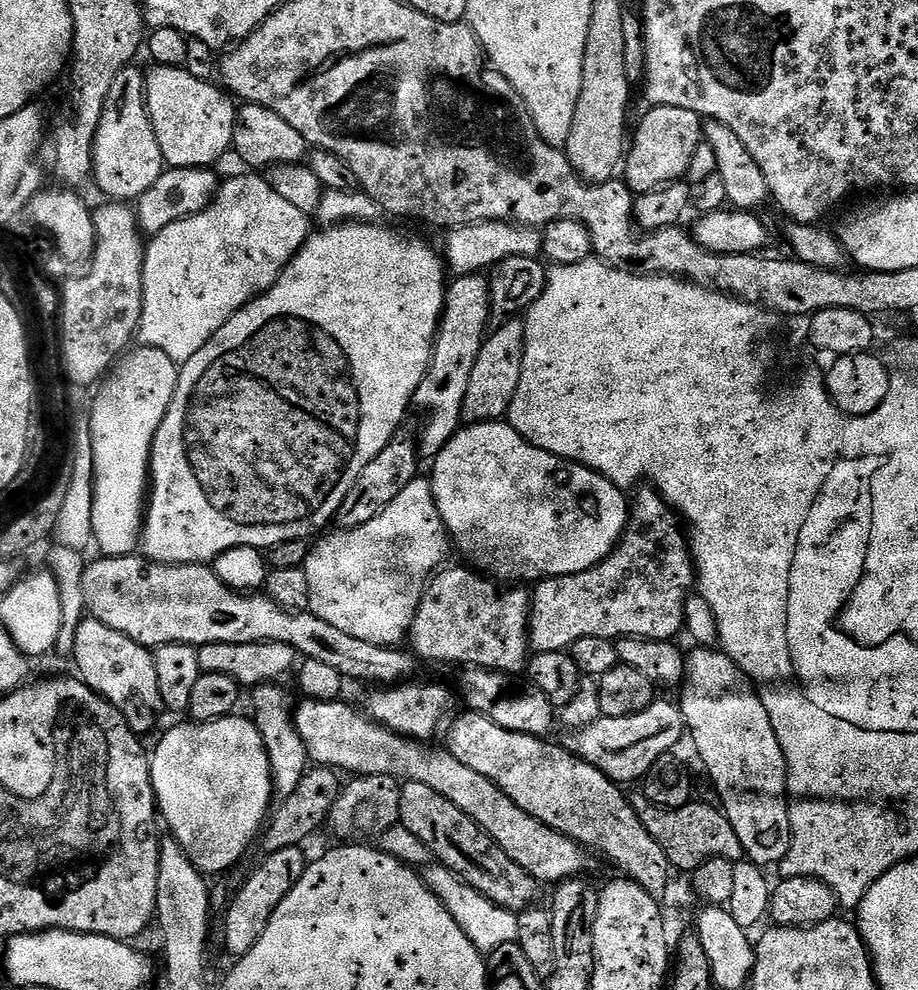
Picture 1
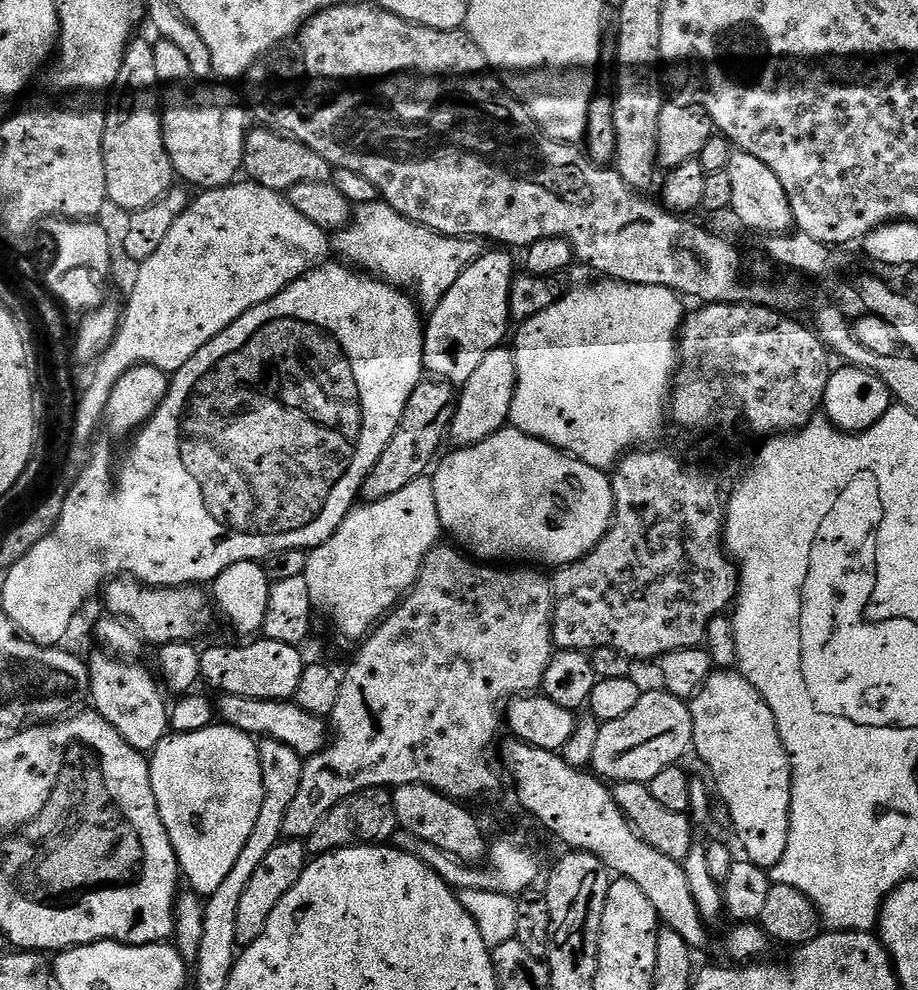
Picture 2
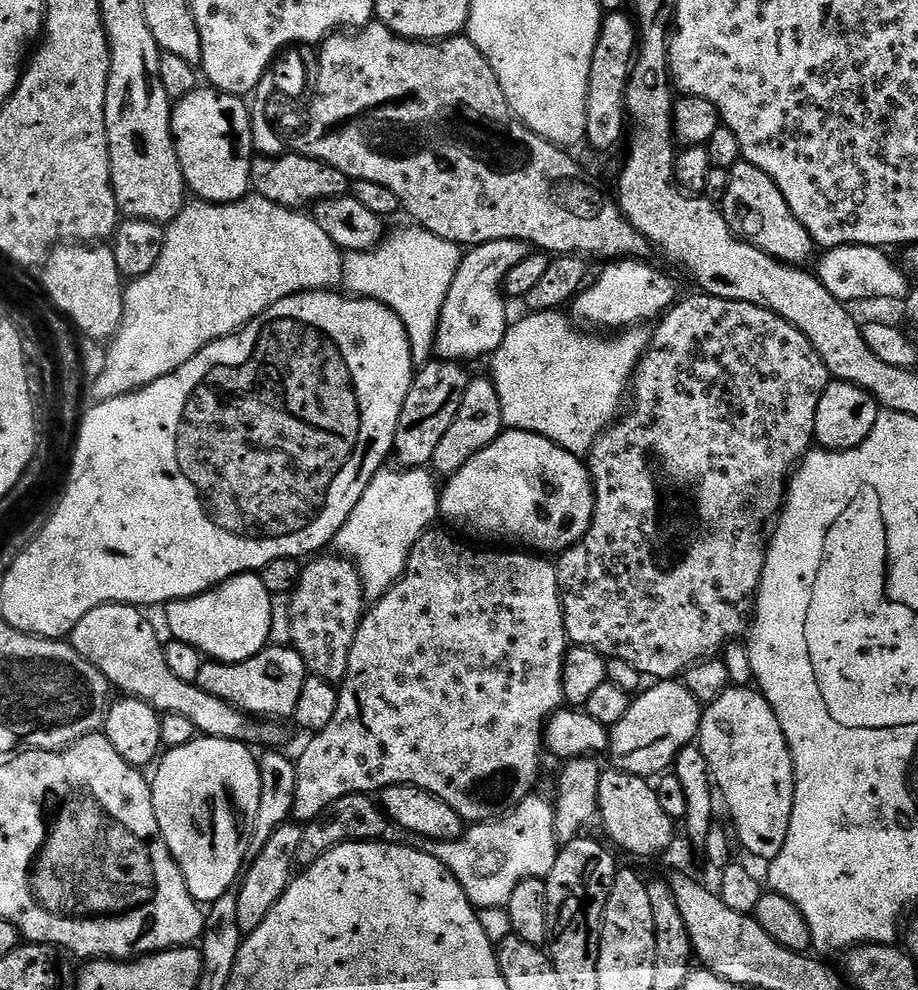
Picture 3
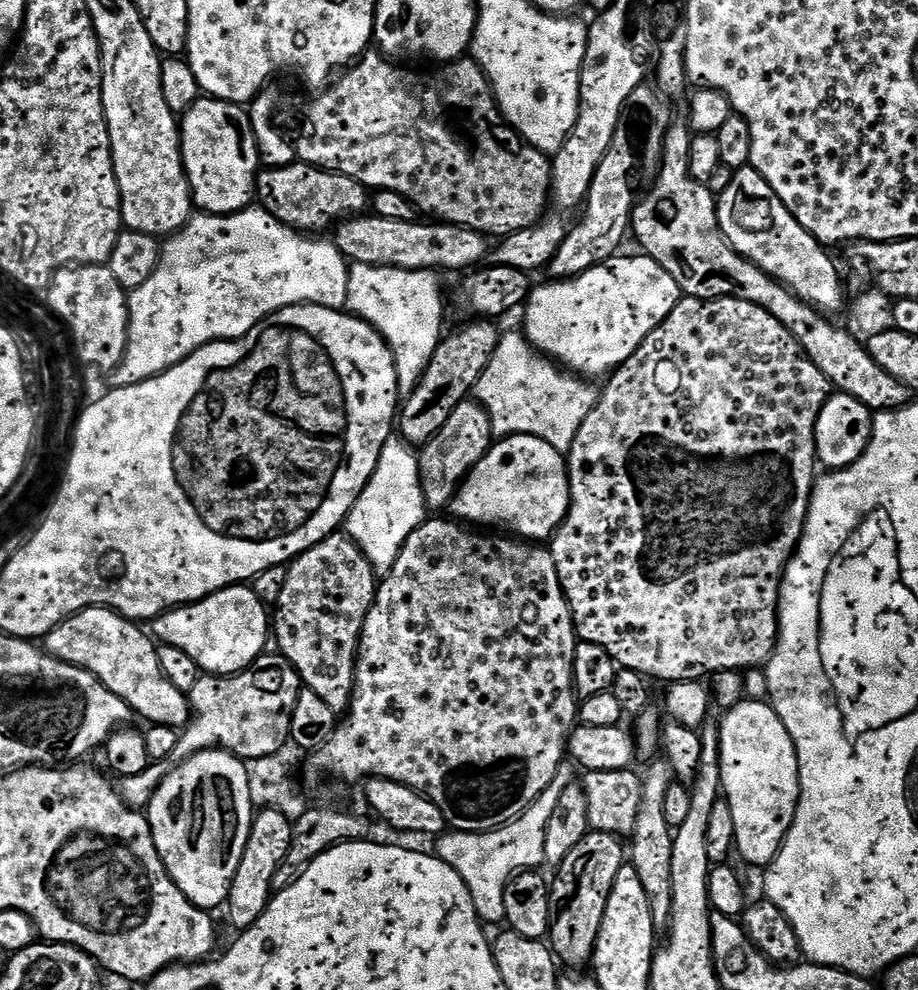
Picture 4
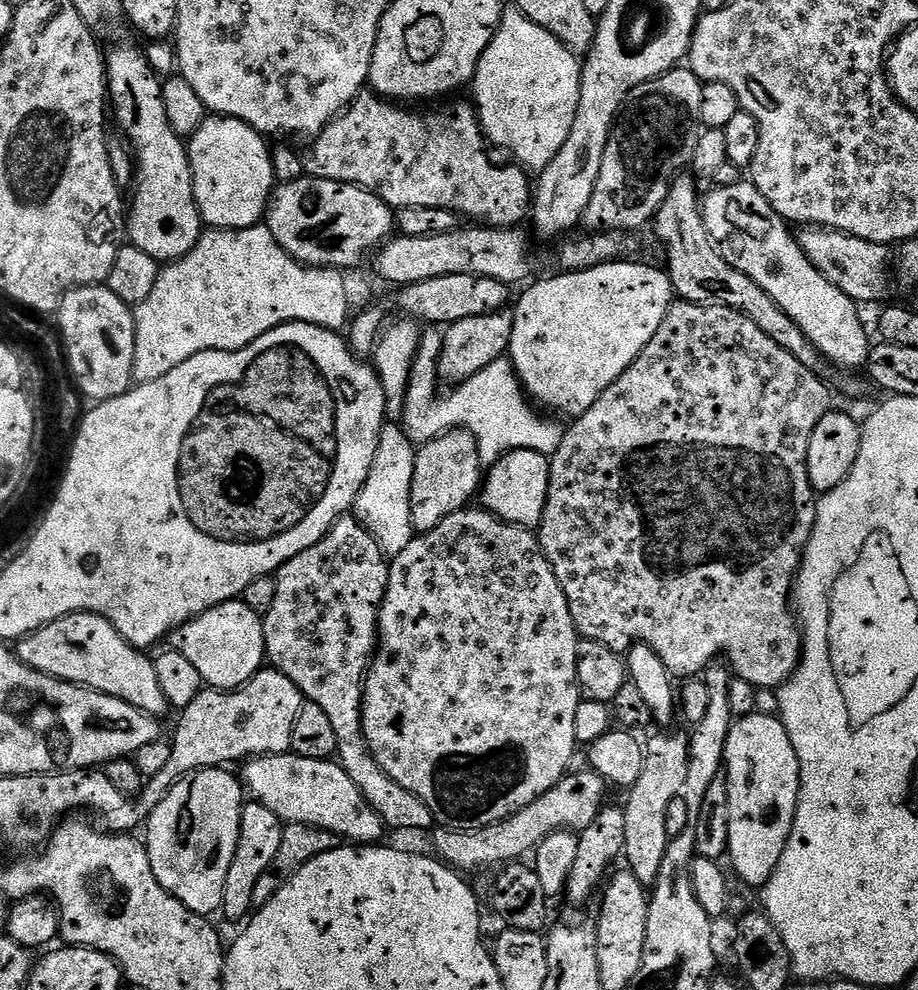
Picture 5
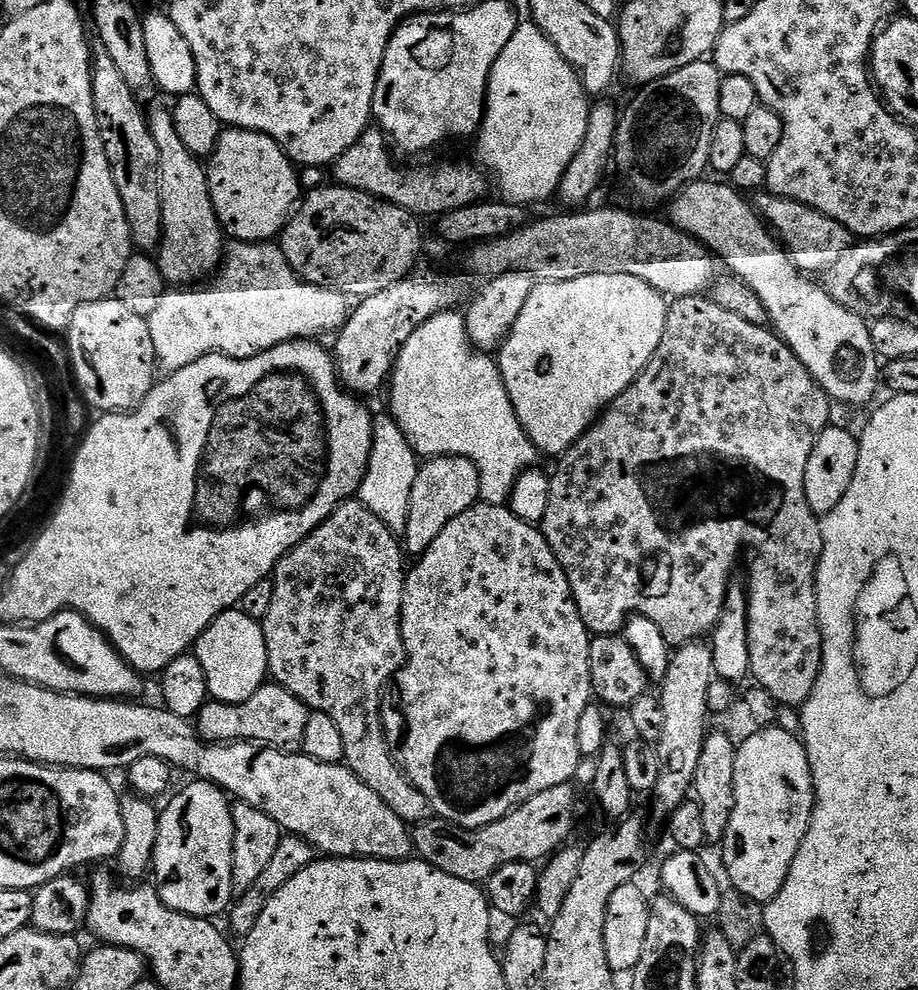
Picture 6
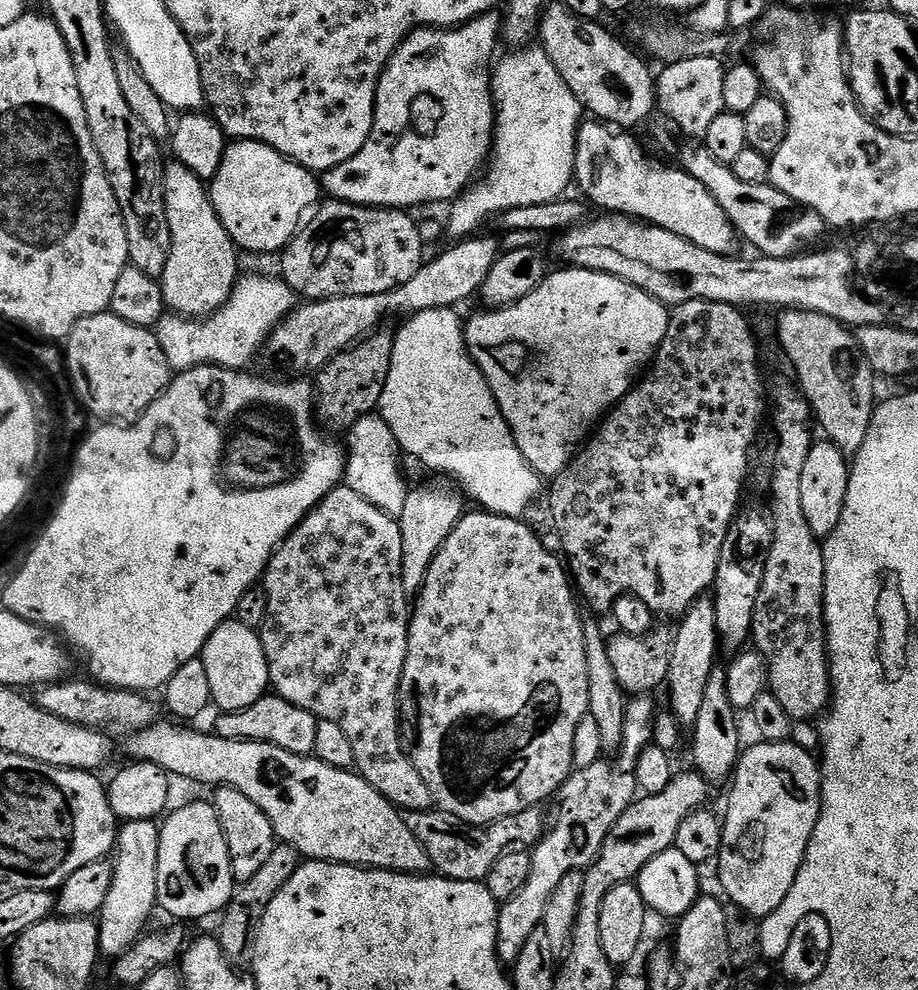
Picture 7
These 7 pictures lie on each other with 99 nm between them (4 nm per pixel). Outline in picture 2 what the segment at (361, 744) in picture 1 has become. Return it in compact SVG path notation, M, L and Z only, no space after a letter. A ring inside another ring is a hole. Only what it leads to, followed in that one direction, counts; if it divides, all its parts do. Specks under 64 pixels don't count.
M223 694L219 699L215 701L219 719L253 738L277 740L305 758L317 756L330 743L330 728L325 717L310 714L295 702L242 698L238 694Z

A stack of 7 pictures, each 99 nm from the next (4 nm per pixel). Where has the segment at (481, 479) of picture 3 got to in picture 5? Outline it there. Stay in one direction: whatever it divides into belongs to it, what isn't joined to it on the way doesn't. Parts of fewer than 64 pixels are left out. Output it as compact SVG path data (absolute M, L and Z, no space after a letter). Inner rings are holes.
M514 450L507 452L495 461L492 469L487 469L482 480L482 504L488 511L495 513L502 520L509 520L512 524L523 524L525 526L539 525L544 518L544 511L548 506L548 491L552 482L552 469L550 460L545 453L534 450Z

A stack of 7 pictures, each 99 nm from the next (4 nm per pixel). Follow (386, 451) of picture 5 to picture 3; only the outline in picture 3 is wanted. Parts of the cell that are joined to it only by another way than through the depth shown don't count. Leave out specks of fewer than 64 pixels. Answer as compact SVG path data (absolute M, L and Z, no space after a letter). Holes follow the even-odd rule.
M428 468L388 471L377 472L366 486L334 541L335 551L356 565L365 597L372 602L381 600L403 576L418 538L435 525L440 510L438 484Z

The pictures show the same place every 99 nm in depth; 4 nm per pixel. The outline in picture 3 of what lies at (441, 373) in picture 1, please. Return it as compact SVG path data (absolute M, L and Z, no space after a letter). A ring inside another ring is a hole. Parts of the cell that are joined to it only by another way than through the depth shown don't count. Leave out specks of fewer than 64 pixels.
M520 240L486 242L469 247L464 252L438 318L434 352L439 359L469 362L468 360L476 360L479 356L491 357L498 346L502 346L510 327L508 308L504 305L504 279L529 254L529 245Z

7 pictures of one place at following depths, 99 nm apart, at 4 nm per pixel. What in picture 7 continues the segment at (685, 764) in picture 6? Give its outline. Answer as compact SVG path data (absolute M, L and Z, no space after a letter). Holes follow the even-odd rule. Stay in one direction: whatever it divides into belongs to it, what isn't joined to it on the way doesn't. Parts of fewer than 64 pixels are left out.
M711 595L699 596L679 617L676 636L671 637L670 670L666 693L670 710L681 722L691 726L698 718L698 710L702 710L702 694L706 694L706 682L710 682L710 674L718 666L716 651L721 651L720 635L718 634L718 614L714 610L714 599Z

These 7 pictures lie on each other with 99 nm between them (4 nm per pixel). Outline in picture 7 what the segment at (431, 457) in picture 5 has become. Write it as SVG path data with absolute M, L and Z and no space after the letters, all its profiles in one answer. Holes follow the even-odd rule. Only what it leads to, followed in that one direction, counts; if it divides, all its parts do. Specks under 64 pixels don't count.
M428 484L425 488L413 487L406 498L406 506L402 506L402 514L398 517L402 530L402 586L410 598L419 593L426 582L430 562L434 562L434 554L438 554L442 542L450 538L452 527L466 511L465 497L453 488L443 488L440 484Z

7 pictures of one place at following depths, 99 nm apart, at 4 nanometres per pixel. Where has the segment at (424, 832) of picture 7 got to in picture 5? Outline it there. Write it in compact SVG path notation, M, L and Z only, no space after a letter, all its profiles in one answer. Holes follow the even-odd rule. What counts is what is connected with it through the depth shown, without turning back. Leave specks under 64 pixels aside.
M591 770L569 771L546 794L542 794L530 806L515 812L510 818L500 820L481 828L461 828L459 826L437 827L436 848L439 859L456 870L464 868L488 868L491 864L507 865L519 861L524 855L535 853L540 843L555 832L583 830L594 822L594 818L605 807L604 788L601 777Z

